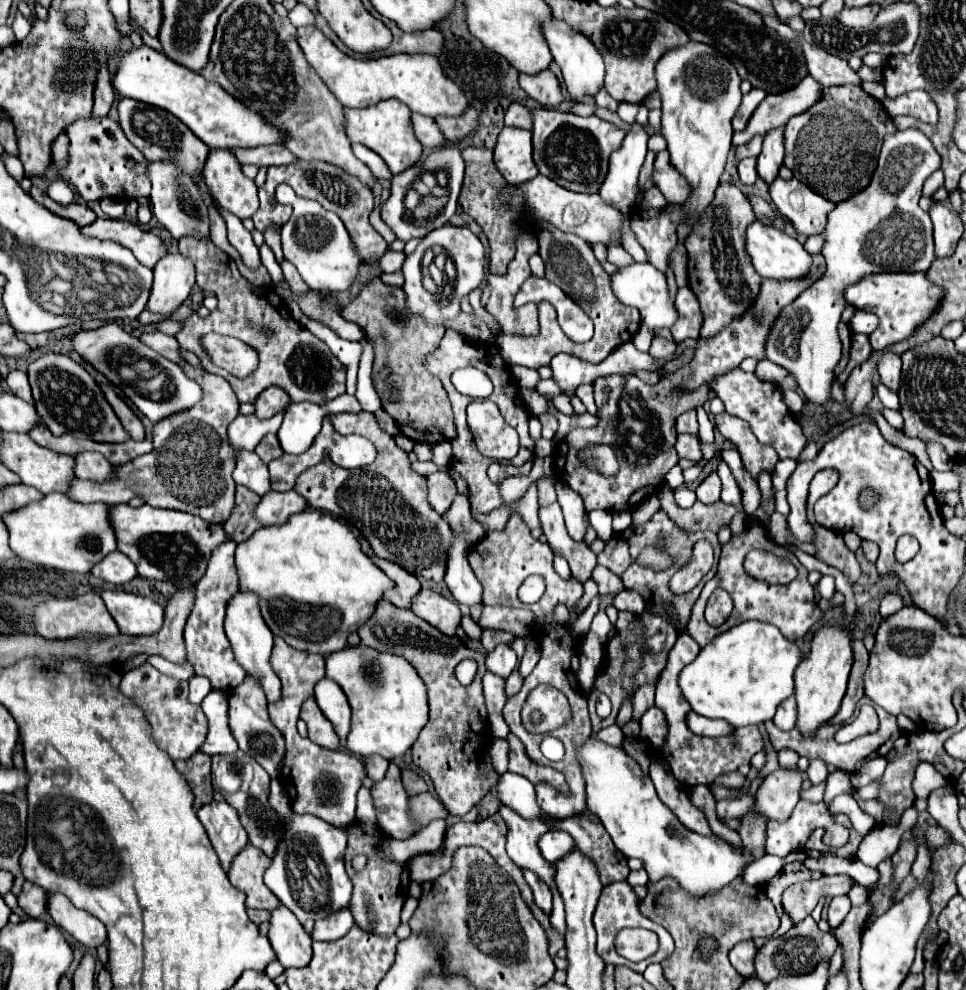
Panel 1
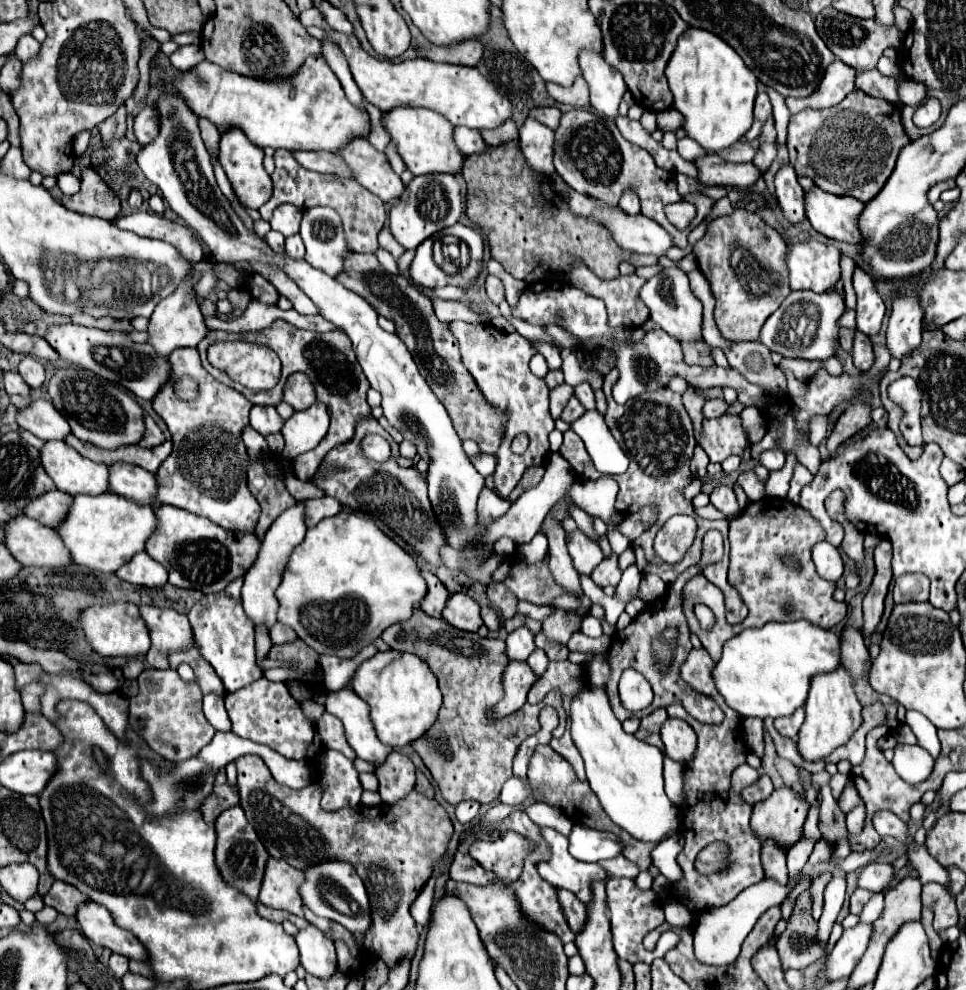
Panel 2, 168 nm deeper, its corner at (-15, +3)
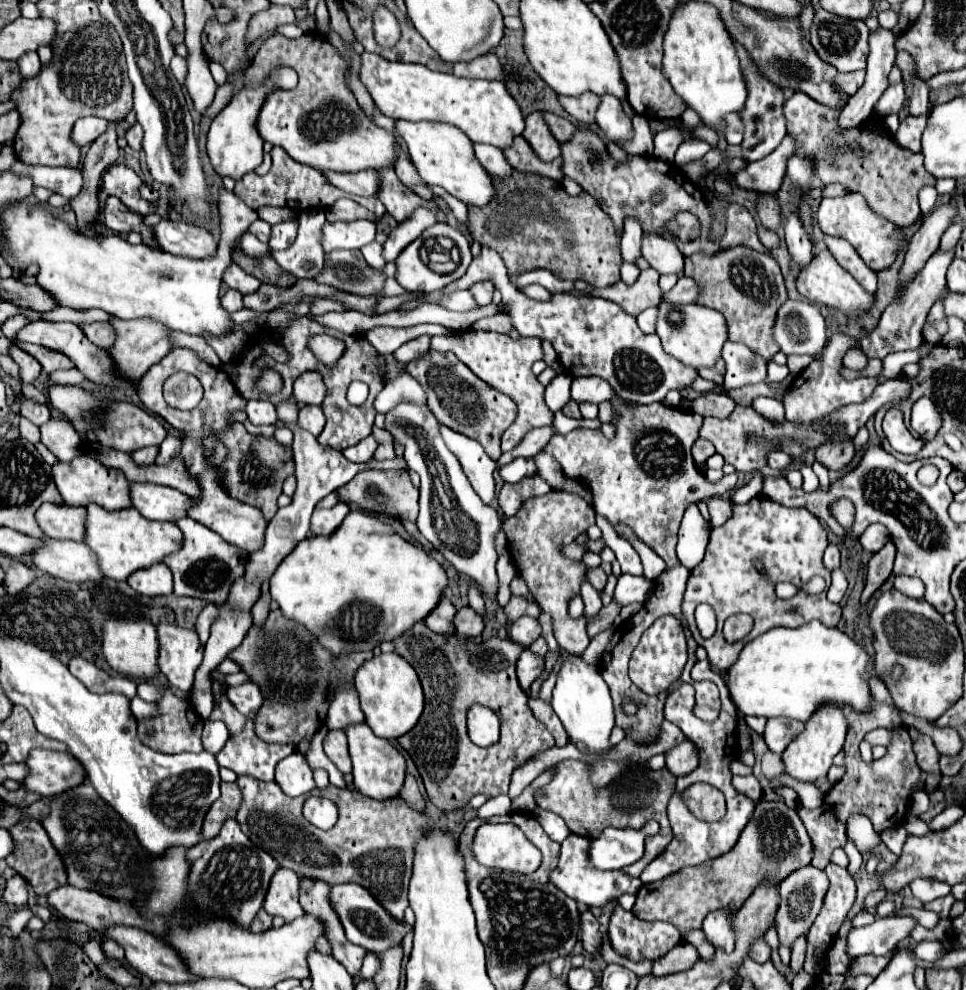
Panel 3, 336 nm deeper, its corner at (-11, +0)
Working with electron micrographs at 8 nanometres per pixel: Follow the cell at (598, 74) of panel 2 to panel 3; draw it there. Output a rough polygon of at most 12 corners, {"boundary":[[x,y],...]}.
{"boundary":[[611,94],[599,98],[595,120],[613,142],[631,136],[631,120]]}

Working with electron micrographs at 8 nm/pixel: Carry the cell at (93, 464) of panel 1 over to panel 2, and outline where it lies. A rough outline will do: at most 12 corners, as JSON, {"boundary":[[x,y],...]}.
{"boundary":[[111,465],[111,491],[157,507],[157,479],[135,465]]}

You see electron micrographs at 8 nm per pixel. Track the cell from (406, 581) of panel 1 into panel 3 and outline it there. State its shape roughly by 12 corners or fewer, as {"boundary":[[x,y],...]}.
{"boundary":[[443,596],[425,618],[435,632],[453,632],[455,606]]}

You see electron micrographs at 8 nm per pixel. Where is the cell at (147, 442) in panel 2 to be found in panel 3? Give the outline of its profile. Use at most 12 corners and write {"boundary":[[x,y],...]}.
{"boundary":[[147,446],[133,452],[137,464],[151,464],[159,446]]}

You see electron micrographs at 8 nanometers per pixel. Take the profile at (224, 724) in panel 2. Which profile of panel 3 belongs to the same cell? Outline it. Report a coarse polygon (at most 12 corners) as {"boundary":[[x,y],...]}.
{"boundary":[[207,720],[203,728],[205,750],[217,754],[227,742],[227,726]]}

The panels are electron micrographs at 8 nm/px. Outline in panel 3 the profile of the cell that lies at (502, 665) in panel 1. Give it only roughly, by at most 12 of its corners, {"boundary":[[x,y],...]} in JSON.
{"boundary":[[521,616],[507,634],[513,642],[529,648],[541,634],[535,618]]}

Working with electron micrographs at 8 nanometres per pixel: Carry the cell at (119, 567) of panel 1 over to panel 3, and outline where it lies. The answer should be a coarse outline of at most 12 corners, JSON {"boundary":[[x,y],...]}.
{"boundary":[[165,564],[141,568],[127,584],[145,596],[173,592]]}

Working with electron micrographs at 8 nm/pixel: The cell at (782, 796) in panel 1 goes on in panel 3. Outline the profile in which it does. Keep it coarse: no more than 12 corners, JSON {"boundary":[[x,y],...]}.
{"boundary":[[757,802],[735,848],[641,886],[633,914],[685,934],[767,876],[811,862],[785,802]]}

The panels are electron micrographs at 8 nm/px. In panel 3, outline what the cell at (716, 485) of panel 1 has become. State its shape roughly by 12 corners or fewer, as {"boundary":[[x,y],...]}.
{"boundary":[[725,496],[707,500],[711,524],[723,526],[731,516]]}

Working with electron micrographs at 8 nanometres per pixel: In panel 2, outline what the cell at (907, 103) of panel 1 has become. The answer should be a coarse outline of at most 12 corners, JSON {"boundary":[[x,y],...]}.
{"boundary":[[929,97],[917,107],[917,127],[931,127],[941,115],[939,101]]}

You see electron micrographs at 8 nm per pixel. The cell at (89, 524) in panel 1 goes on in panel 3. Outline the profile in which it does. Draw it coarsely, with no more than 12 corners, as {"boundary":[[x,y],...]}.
{"boundary":[[89,504],[83,542],[127,580],[181,546],[173,522]]}

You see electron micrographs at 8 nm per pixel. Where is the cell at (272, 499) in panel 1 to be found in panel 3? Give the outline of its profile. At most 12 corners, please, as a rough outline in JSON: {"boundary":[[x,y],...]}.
{"boundary":[[347,504],[315,508],[311,534],[327,536],[347,516]]}

